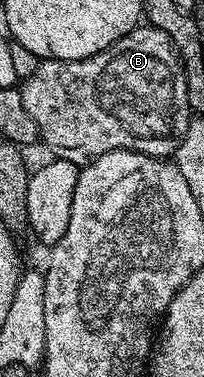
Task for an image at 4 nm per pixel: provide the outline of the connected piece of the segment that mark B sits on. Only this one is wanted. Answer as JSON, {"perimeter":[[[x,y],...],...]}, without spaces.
{"perimeter":[[[137,26],[132,31],[125,34],[121,40],[109,44],[106,50],[102,50],[98,54],[94,54],[90,58],[82,58],[81,60],[50,60],[41,59],[38,70],[28,79],[19,85],[22,100],[29,111],[30,116],[34,118],[34,122],[40,130],[40,137],[43,143],[48,143],[52,147],[51,155],[58,160],[65,160],[77,166],[83,166],[96,160],[102,154],[113,152],[119,148],[125,148],[131,152],[141,152],[147,156],[158,156],[168,158],[175,153],[178,143],[177,137],[172,137],[172,107],[176,104],[176,71],[181,71],[182,61],[172,45],[172,39],[168,37],[162,30],[151,26]]]}

